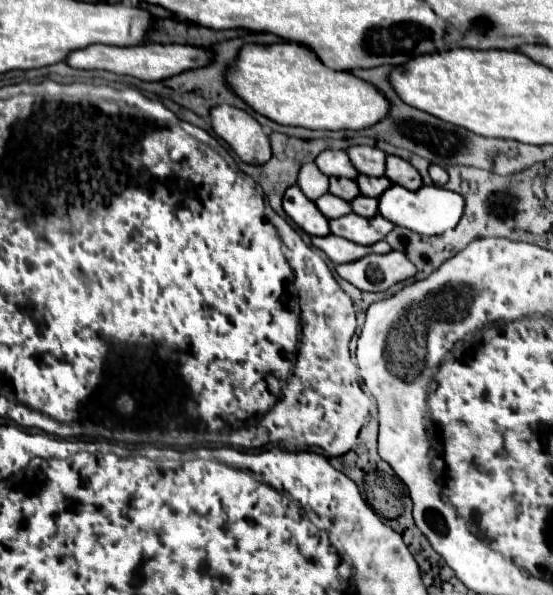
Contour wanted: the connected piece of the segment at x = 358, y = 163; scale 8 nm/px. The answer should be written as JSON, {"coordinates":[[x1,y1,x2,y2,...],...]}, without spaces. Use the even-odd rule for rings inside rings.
{"coordinates":[[351,146,347,148,347,154,359,174,365,174,365,176,385,174,385,152,371,146]]}

